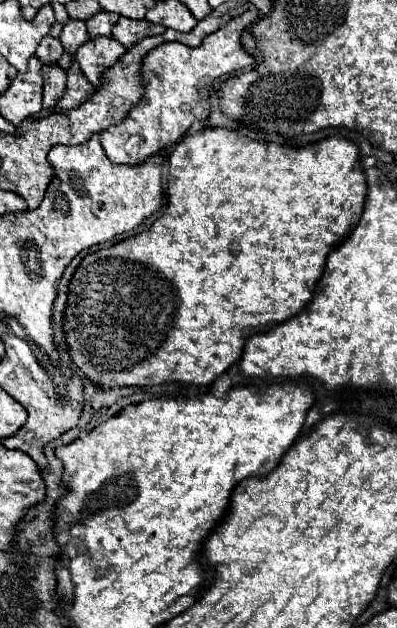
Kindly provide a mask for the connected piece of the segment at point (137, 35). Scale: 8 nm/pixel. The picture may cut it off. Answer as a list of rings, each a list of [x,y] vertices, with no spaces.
[[[119,18],[119,22],[113,28],[113,38],[123,44],[127,50],[133,48],[137,42],[141,42],[147,36],[157,36],[165,32],[165,28],[161,28],[159,24],[149,24],[147,20],[125,20]]]

